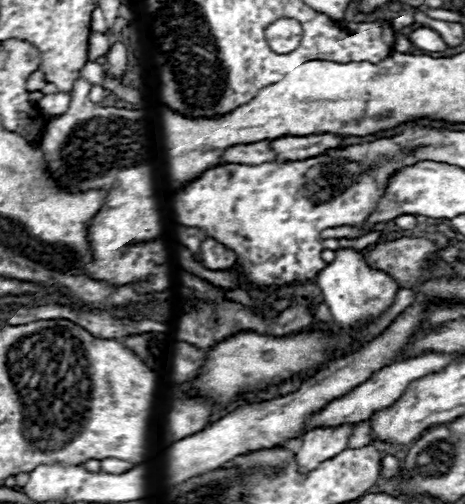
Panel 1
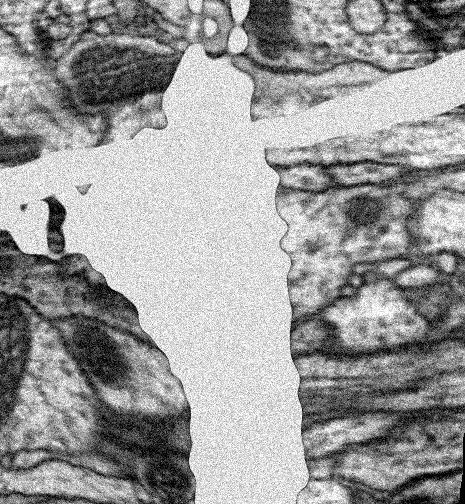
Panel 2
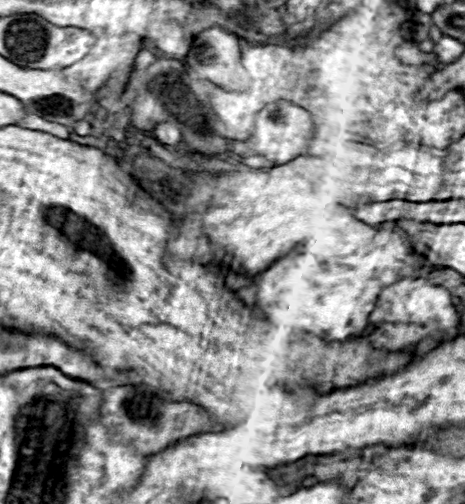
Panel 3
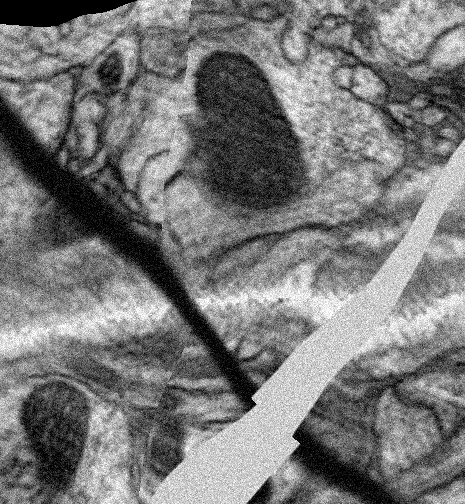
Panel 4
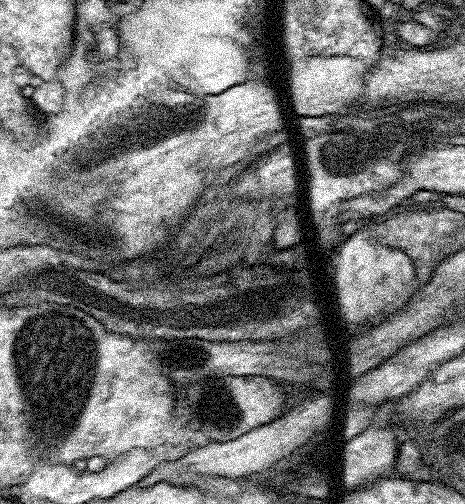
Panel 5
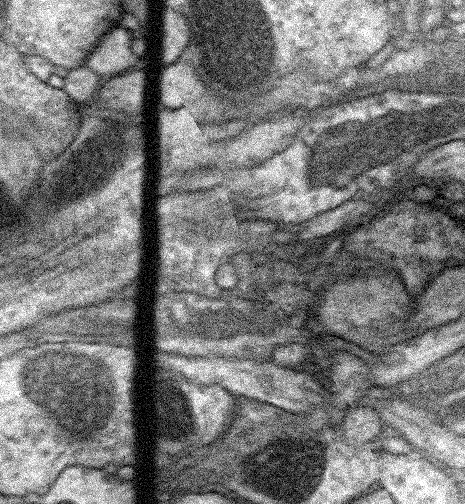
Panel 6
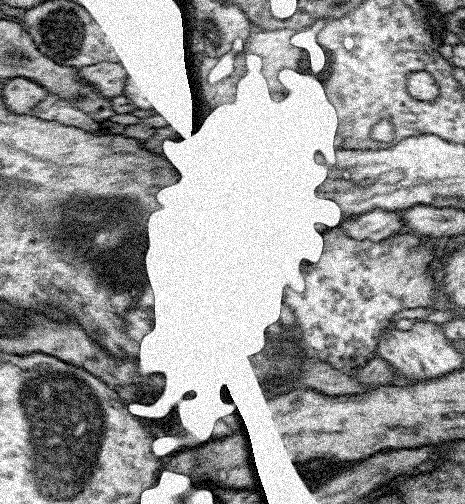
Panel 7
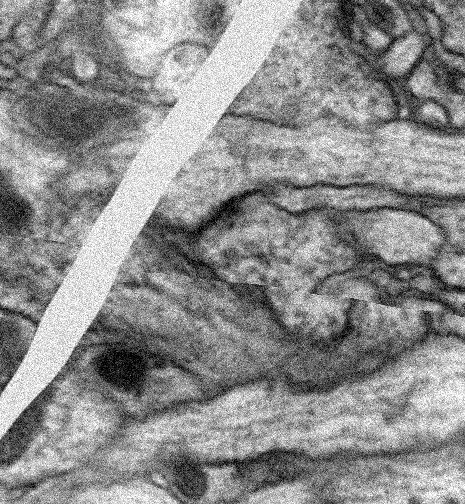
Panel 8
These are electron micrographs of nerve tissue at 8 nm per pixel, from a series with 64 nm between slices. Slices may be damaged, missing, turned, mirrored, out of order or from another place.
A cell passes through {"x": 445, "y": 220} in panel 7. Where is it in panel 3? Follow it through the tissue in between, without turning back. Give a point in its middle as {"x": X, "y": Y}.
{"x": 457, "y": 211}

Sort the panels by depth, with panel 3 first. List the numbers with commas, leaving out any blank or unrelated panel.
3, 8, 7, 2, 1, 5, 4, 6

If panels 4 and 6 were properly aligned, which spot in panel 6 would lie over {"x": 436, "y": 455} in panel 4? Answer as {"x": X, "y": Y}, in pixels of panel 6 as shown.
{"x": 401, "y": 312}

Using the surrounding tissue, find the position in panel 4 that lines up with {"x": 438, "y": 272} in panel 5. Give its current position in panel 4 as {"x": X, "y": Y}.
{"x": 461, "y": 427}

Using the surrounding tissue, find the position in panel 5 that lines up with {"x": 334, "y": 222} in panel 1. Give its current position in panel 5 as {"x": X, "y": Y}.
{"x": 356, "y": 192}

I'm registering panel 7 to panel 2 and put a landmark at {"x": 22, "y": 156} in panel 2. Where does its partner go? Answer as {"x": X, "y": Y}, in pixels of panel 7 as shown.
{"x": 68, "y": 234}

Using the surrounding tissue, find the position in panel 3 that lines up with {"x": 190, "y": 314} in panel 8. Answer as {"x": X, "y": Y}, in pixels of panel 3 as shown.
{"x": 201, "y": 349}

